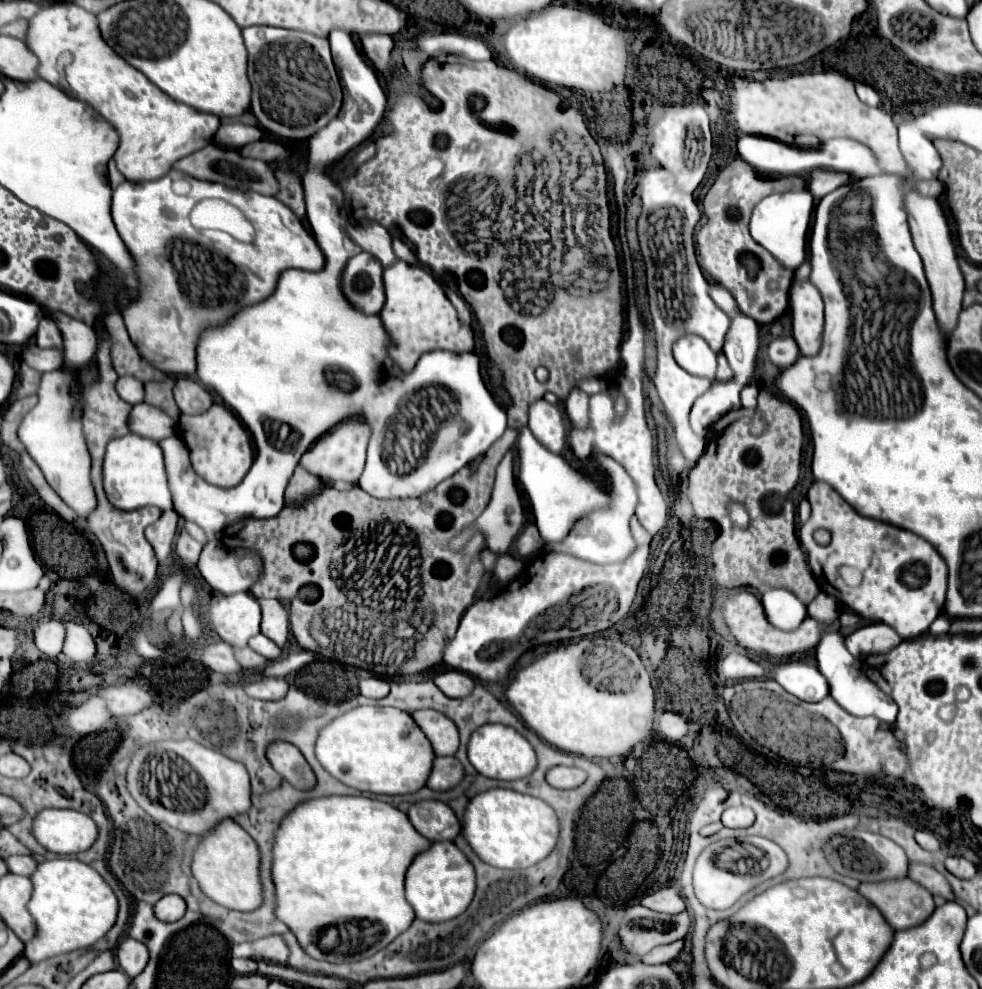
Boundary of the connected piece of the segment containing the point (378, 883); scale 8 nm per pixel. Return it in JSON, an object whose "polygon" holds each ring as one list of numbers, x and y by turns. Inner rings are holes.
{"polygon":[[323,796,323,798,315,798,315,800,305,800,303,804,297,804,295,810,291,810,281,822,279,828,275,832,275,844,271,848,271,876,273,876,273,884,275,884,275,918,279,918,283,924,287,924,287,928,295,934,297,942,301,944,301,948,315,960,335,960,335,956,327,956,327,952,319,952,319,948,315,948,315,932,319,932,319,928,323,928,323,924,331,924,336,926,341,923,369,920,371,922,379,922,383,924,383,944,389,944,391,940,395,940,401,932,405,932,411,922,415,920,413,908,407,904,405,900,405,892,403,892,403,880,405,880,405,870,411,864,413,856,421,850,429,848,429,840,419,836,419,832,415,832,415,828,409,824,407,814,399,812,397,808,393,808,391,804,379,802,379,800,371,800,365,796]]}

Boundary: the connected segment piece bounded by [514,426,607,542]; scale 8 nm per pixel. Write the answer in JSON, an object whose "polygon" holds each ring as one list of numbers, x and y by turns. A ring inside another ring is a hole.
{"polygon":[[527,426,520,430,514,449,520,460,518,481,531,500,535,524,545,542,563,540,579,516,607,504,607,494,597,482,583,478,583,474,571,468,559,454,553,454,539,444]]}

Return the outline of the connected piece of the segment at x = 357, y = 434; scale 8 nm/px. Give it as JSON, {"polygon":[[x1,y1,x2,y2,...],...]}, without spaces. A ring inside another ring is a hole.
{"polygon":[[347,418,335,428,325,432,313,446,301,456,301,464,315,476,327,480,345,480,355,484,365,466,365,450,371,438,371,428,363,418]]}

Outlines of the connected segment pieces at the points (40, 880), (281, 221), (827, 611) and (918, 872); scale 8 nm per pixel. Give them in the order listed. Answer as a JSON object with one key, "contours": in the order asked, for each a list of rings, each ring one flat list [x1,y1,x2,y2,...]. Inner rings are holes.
{"contours":[[[73,858,39,862,29,876,33,884,27,910,35,922,35,936,27,940,23,956,29,962,47,960,77,948,87,948,107,934,117,918,117,898,105,880,89,866]],[[171,170,159,180,151,182,123,182,113,190,111,204,113,222,119,236,123,238,127,250,137,260,139,280,143,282,135,304,123,312,123,320,129,332,131,342,137,346,139,354,155,368,167,376,193,376,195,374,195,346,199,332,211,324,221,324,231,318,239,308,257,304,273,294,277,278,283,270,301,268,301,270,321,270,325,264,323,252,319,250,315,238,303,228,301,220,277,198,243,192,227,188,219,182,195,180,183,172],[205,198,221,198,237,206,255,228,255,240,251,244,239,242,225,232,215,230,197,230,193,228,189,214,193,206]],[[821,592,809,606,807,612,811,618,819,620,823,626,829,626,837,616,839,616,839,606,837,600,833,596,827,596,825,592]],[[909,862,909,878,925,886,931,894,941,894,947,900,953,900,953,892,945,880,943,874,939,874,935,868,925,866,921,862]]]}

